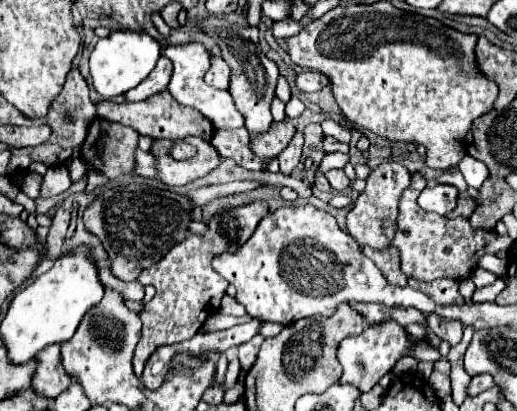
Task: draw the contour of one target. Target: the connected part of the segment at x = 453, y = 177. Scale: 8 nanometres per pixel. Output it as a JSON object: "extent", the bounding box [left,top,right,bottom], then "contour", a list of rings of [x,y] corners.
{"extent":[435,169,467,193],"contour":[[[455,169],[455,171],[445,171],[445,173],[441,173],[435,181],[437,181],[437,183],[449,183],[449,185],[455,185],[461,193],[467,191],[467,183],[465,183],[465,179],[463,179],[463,175],[461,175],[459,169]]]}

